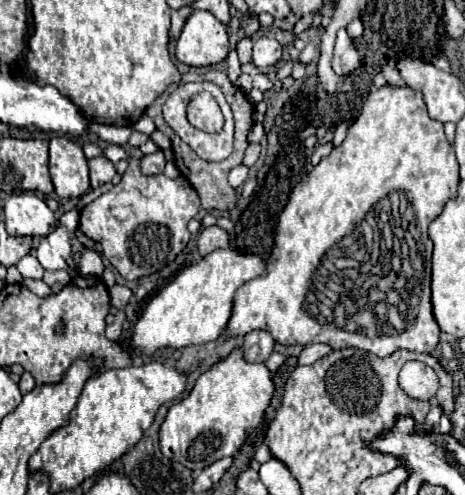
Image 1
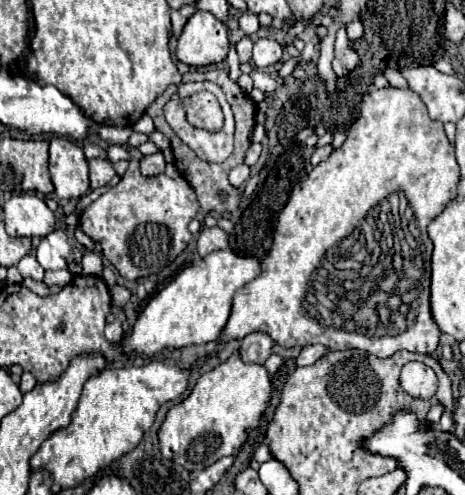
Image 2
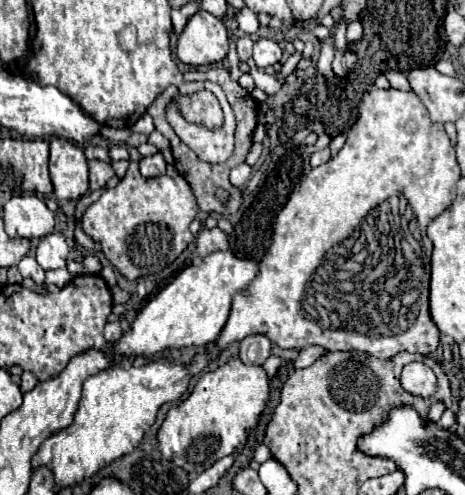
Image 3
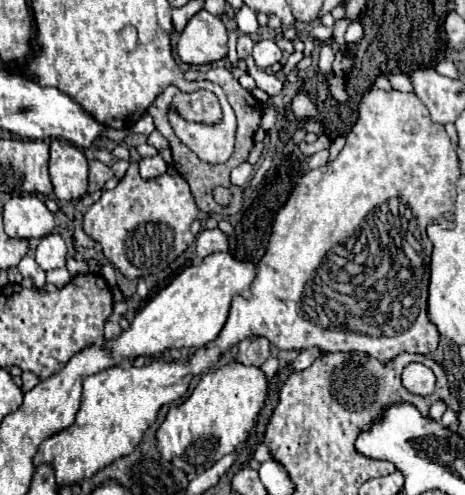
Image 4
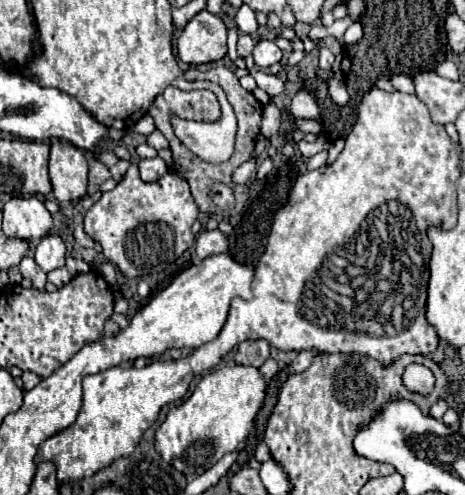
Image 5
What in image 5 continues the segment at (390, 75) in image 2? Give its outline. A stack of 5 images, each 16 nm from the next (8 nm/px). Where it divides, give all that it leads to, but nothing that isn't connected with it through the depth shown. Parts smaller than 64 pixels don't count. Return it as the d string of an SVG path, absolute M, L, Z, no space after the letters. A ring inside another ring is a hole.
M394 76L392 80L392 86L398 90L398 92L406 92L406 94L414 94L414 82L408 78L408 76Z

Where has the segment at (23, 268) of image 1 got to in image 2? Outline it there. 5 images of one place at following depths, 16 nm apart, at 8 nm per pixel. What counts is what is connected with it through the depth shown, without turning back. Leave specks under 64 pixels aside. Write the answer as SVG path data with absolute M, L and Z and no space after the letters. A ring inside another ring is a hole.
M24 256L20 262L18 262L18 270L24 278L32 278L36 282L42 282L44 280L44 270L40 268L40 264L36 264L36 258L34 256Z

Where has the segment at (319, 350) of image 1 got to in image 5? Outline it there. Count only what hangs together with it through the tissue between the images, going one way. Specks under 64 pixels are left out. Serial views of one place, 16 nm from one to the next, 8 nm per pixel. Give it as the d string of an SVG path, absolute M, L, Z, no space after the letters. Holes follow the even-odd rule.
M302 350L296 358L294 358L294 362L290 364L290 374L300 374L300 372L304 372L308 366L310 366L310 362L312 362L312 358L316 356L318 352L306 352L306 350Z

